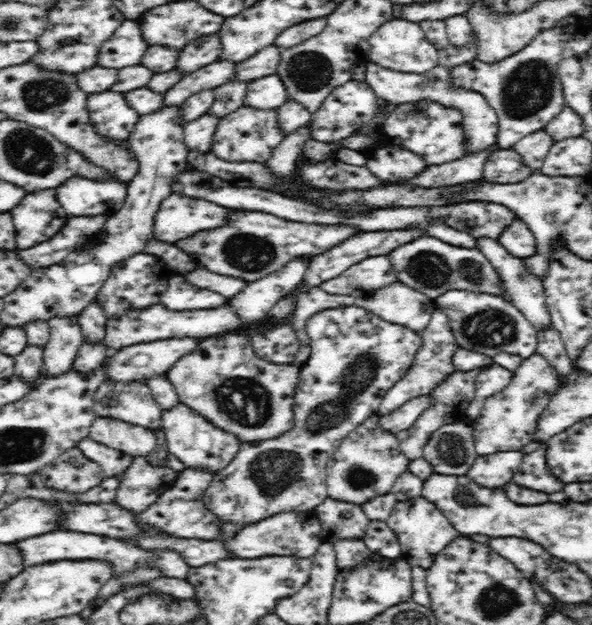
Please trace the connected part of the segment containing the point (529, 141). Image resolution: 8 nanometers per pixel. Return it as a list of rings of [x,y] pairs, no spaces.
[[[540,130],[526,135],[511,149],[522,157],[525,166],[531,168],[534,172],[540,172],[544,159],[548,156],[550,147],[553,144],[553,138],[544,132],[544,130]]]

